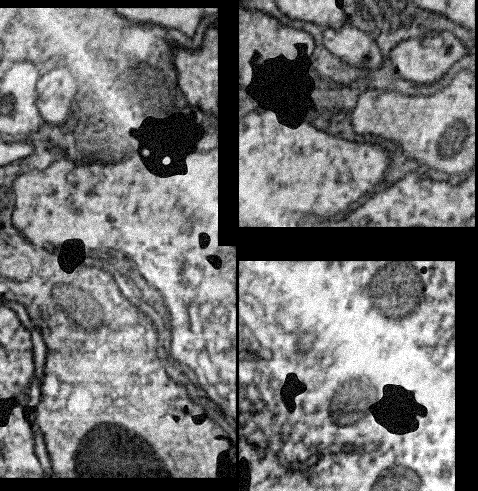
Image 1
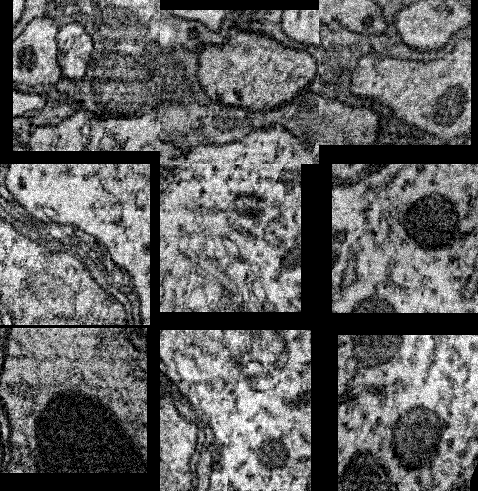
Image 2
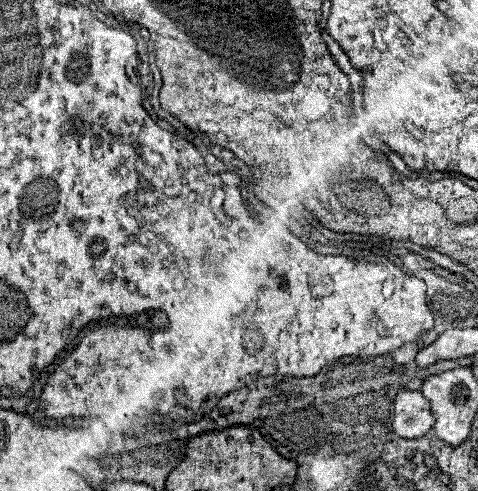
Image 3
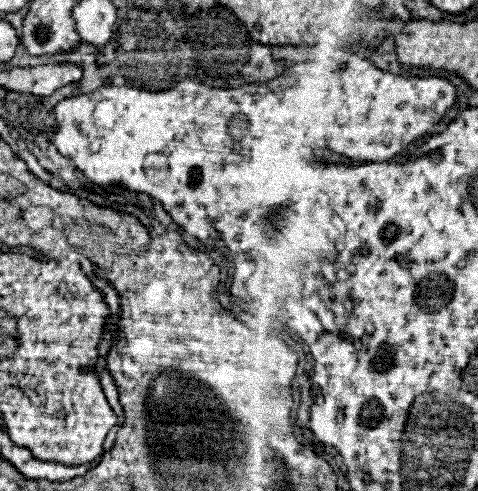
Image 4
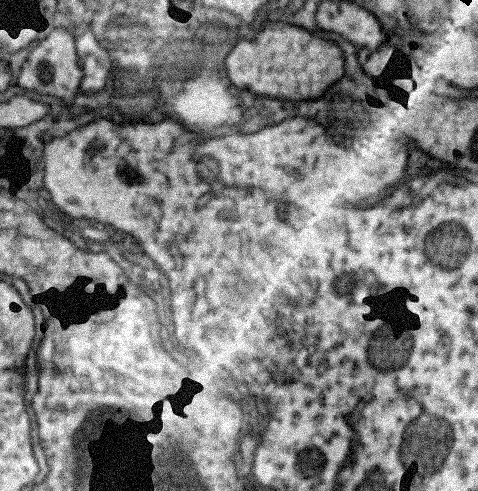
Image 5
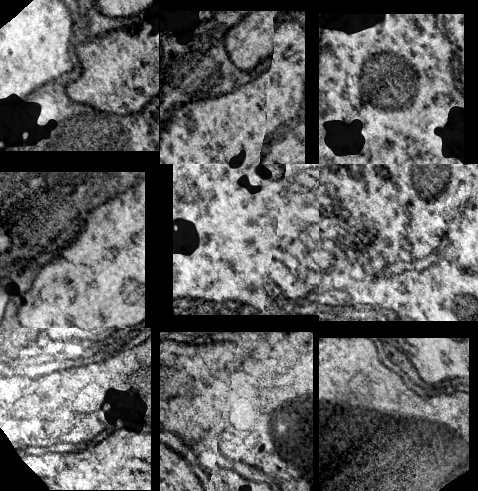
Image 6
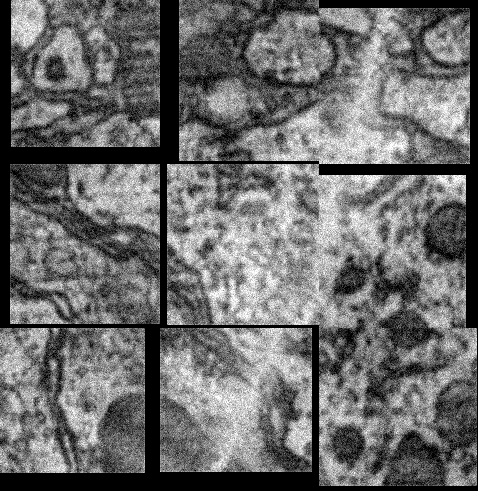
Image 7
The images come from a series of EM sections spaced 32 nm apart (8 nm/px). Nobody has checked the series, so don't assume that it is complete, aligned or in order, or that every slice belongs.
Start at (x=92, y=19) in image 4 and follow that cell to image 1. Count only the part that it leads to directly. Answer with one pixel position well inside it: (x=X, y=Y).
(x=56, y=91)

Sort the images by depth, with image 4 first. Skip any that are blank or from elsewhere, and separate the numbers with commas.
4, 3, 6, 1, 2, 7, 5

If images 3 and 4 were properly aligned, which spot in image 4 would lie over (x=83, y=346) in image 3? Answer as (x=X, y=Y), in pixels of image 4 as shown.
(x=395, y=145)

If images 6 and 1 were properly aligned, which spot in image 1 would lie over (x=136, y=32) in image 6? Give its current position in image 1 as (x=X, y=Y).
(x=280, y=29)

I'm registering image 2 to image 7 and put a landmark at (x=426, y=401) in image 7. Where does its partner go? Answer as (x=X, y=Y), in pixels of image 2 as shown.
(x=382, y=422)

